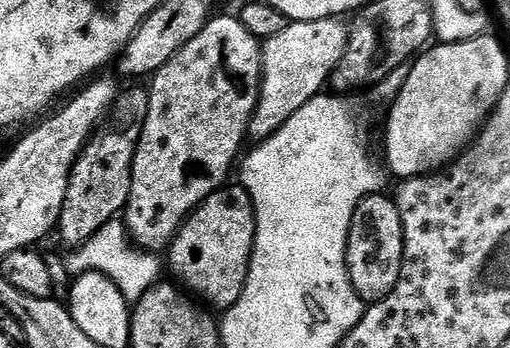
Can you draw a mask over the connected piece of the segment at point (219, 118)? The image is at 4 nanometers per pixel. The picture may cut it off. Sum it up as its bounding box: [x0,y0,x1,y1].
[125,16,263,252]

